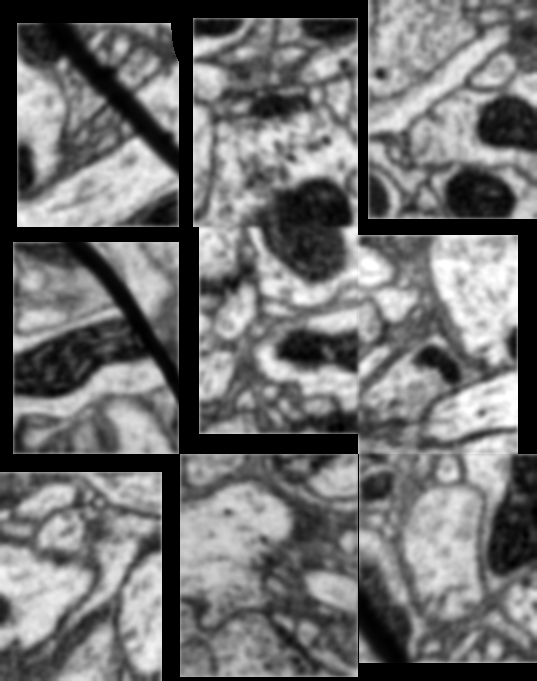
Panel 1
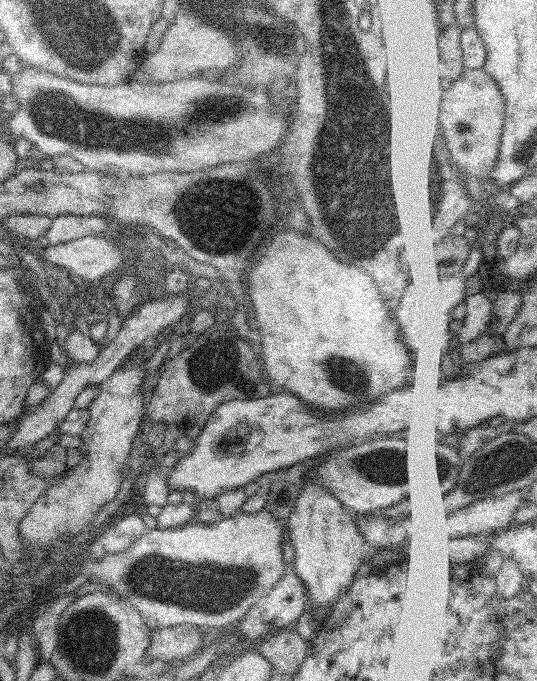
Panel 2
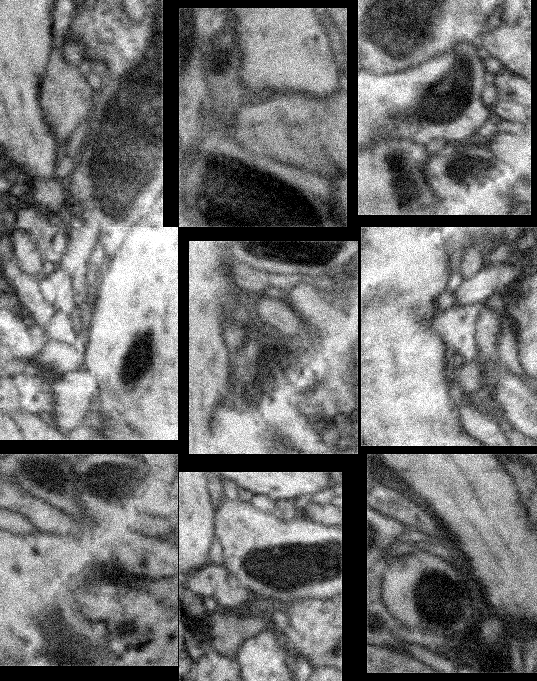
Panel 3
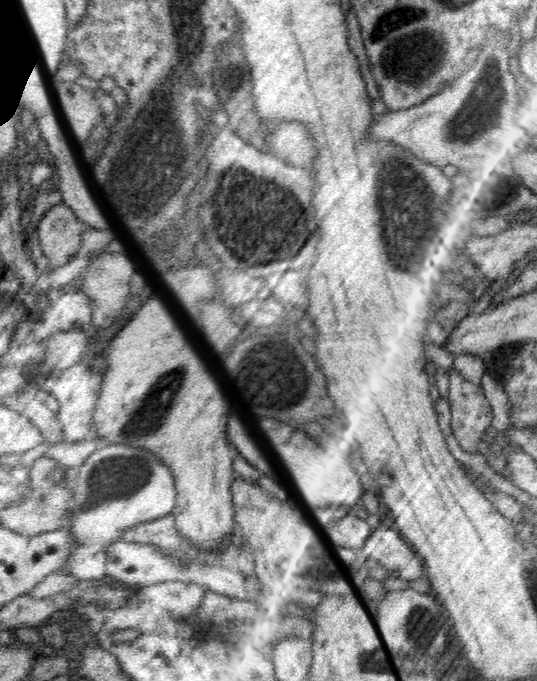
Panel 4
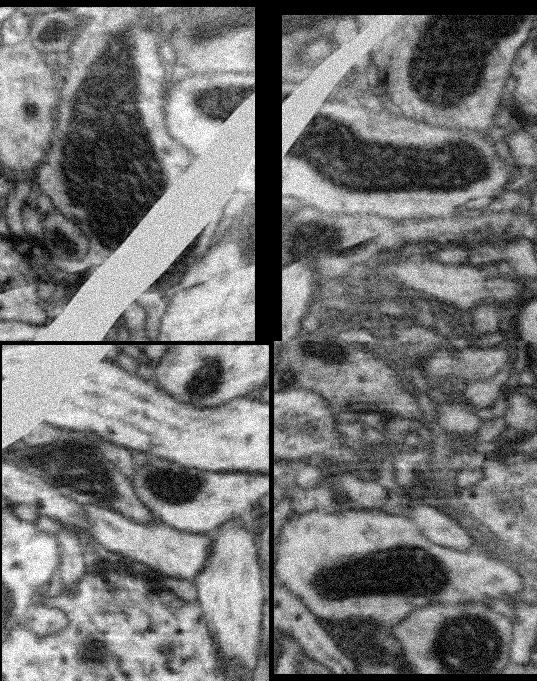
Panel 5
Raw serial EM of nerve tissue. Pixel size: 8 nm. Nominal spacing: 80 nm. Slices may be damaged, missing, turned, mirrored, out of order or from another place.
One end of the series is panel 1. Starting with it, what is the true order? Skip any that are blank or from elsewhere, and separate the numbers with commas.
1, 5, 2, 3, 4

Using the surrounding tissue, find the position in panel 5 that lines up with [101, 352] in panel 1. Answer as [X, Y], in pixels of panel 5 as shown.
[301, 144]

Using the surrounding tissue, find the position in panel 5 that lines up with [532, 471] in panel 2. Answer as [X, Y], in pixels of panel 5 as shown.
[49, 477]

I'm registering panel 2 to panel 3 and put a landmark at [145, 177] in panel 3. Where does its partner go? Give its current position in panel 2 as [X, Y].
[340, 206]

